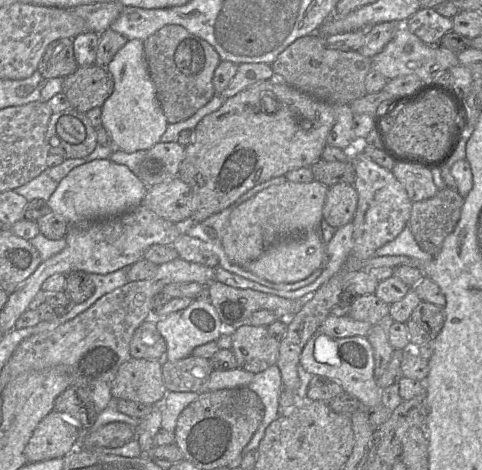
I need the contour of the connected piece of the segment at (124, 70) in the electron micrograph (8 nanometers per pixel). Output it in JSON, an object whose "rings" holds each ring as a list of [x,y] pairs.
{"rings":[[[127,40],[106,67],[113,79],[113,91],[101,106],[101,122],[116,149],[132,153],[147,151],[159,142],[168,124],[156,97],[143,51],[143,41]]]}

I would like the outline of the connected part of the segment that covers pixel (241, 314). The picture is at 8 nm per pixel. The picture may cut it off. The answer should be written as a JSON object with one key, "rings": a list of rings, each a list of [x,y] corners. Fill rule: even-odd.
{"rings":[[[218,281],[207,285],[206,296],[226,331],[246,325],[248,318],[260,310],[272,311],[280,319],[292,317],[302,309],[304,301],[235,288]]]}

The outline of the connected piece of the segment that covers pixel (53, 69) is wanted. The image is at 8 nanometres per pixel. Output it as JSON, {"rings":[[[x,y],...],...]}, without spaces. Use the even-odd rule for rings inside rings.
{"rings":[[[61,38],[55,40],[47,47],[38,71],[44,80],[61,77],[64,78],[78,68],[74,57],[73,39]]]}

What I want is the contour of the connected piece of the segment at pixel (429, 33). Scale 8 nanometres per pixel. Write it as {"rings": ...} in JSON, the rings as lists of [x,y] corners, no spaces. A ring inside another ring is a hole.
{"rings":[[[420,8],[404,25],[427,44],[439,44],[441,38],[453,30],[452,19],[438,14],[433,8]]]}

